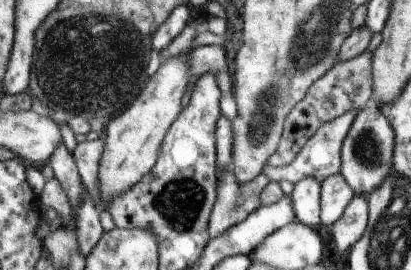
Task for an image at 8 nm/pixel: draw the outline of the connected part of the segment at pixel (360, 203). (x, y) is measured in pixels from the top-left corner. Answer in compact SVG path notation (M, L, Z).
M352 195L340 219L331 225L331 239L337 251L349 249L367 228L368 209L362 195Z

